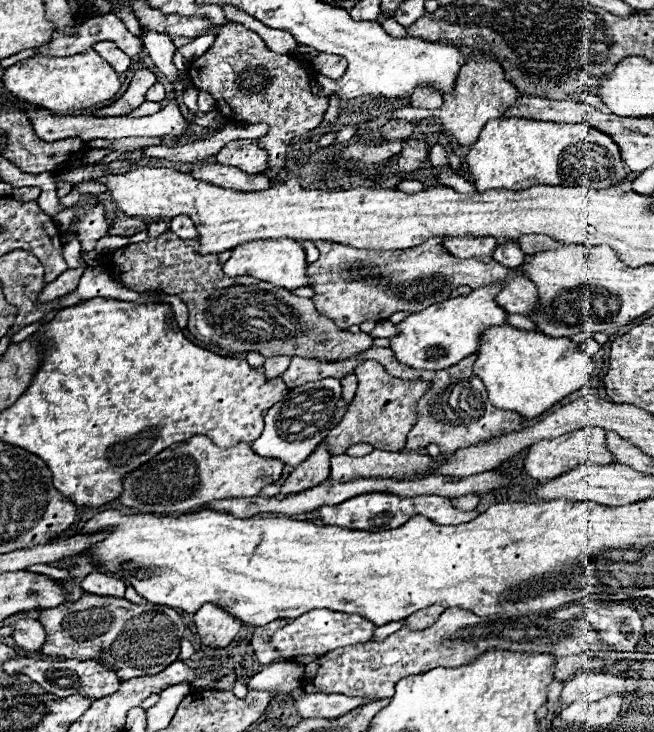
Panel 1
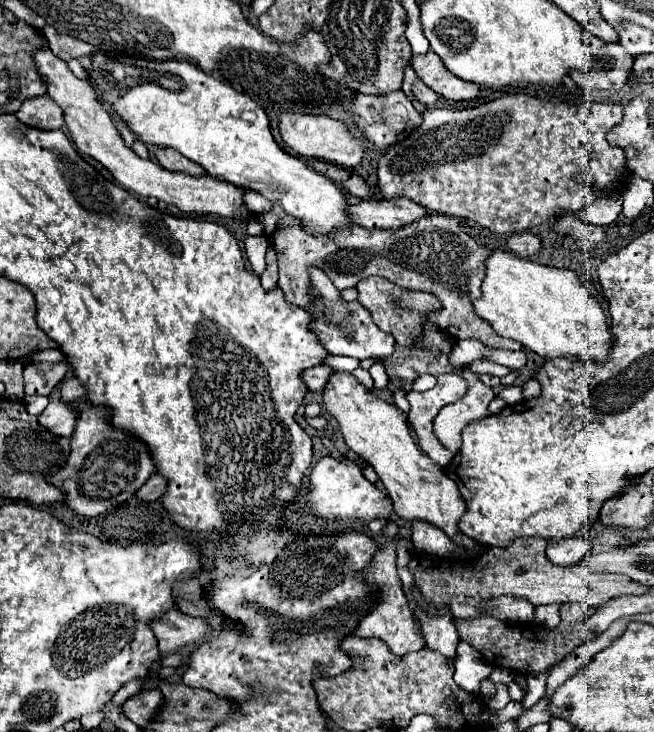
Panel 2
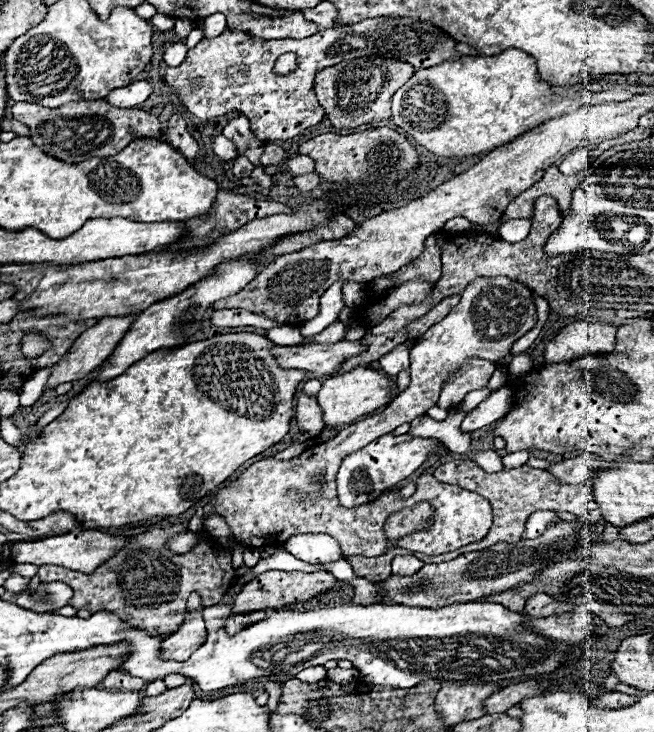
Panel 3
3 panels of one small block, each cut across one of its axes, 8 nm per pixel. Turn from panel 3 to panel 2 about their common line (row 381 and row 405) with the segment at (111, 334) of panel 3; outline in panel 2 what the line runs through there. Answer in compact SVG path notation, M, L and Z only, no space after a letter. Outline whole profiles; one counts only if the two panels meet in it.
M52 400L38 416L38 422L56 436L72 436L78 424L78 410L70 402Z

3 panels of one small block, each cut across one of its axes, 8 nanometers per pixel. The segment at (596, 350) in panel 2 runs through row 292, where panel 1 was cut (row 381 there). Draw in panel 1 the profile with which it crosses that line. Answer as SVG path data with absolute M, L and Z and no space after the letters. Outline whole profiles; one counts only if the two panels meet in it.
M494 326L482 334L482 346L474 364L474 374L484 382L490 402L502 410L520 412L520 416L532 420L558 404L562 398L584 388L594 372L592 357L584 354L570 338L550 338L540 332L524 332L512 326Z

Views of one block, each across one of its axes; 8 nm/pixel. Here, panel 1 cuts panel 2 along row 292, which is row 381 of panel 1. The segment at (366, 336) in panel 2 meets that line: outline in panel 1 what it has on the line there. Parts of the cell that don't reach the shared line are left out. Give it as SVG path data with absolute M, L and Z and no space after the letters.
M324 378L318 382L308 382L304 386L292 388L278 404L274 404L266 412L266 426L260 438L252 442L252 448L260 456L278 458L284 464L296 468L316 450L316 446L326 438L326 434L340 424L348 410L350 402L344 402L342 386L336 378Z

